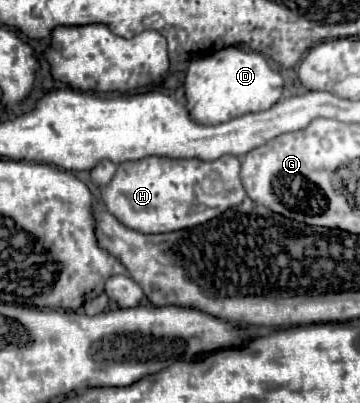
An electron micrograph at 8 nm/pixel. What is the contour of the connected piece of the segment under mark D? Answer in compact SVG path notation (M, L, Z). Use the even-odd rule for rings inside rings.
M228 46L212 56L190 62L184 82L186 108L192 120L198 124L222 124L234 116L260 112L274 106L282 96L282 84L282 76L268 66L260 52Z

